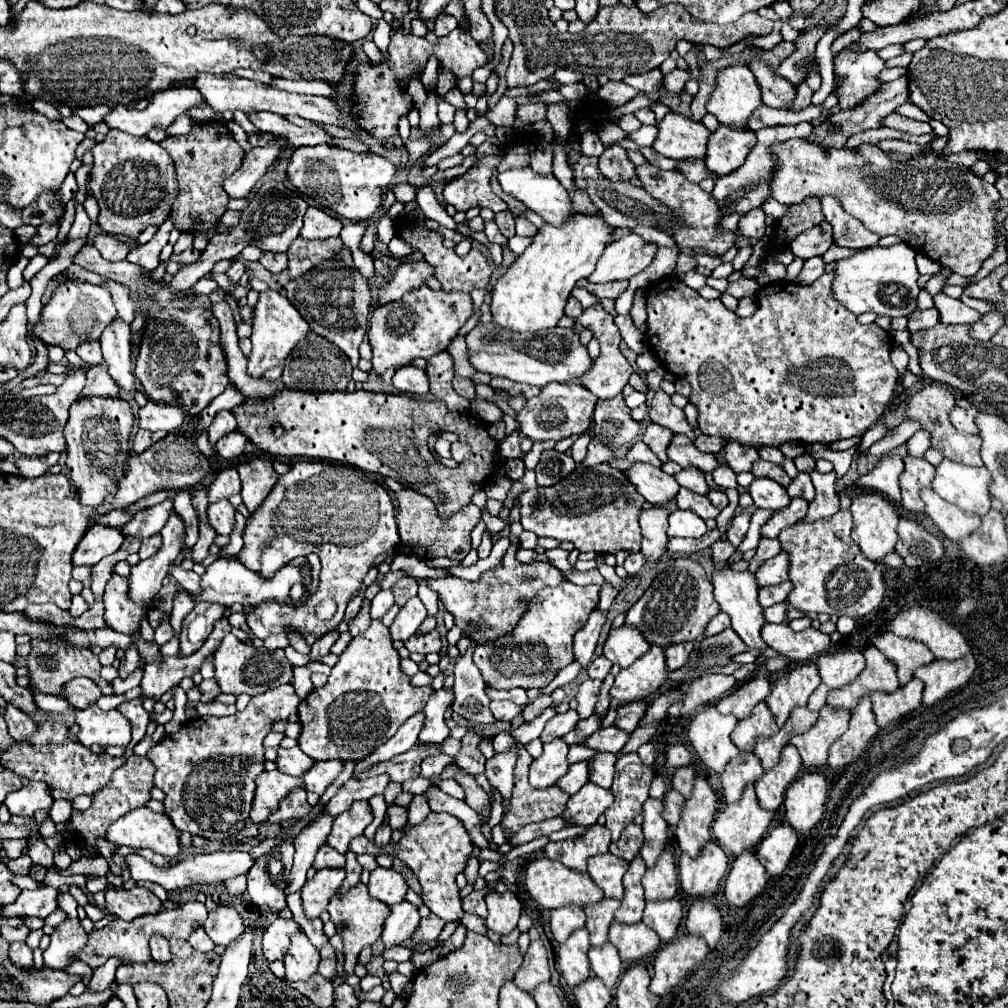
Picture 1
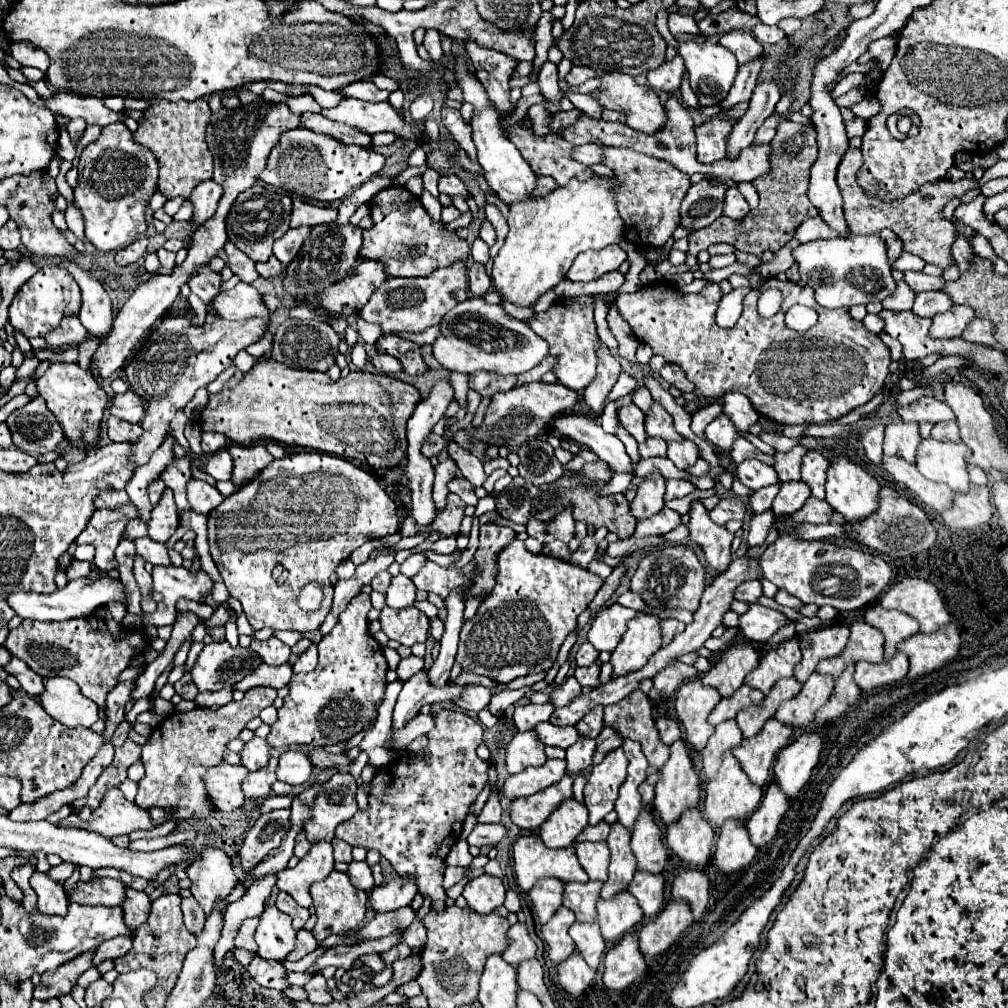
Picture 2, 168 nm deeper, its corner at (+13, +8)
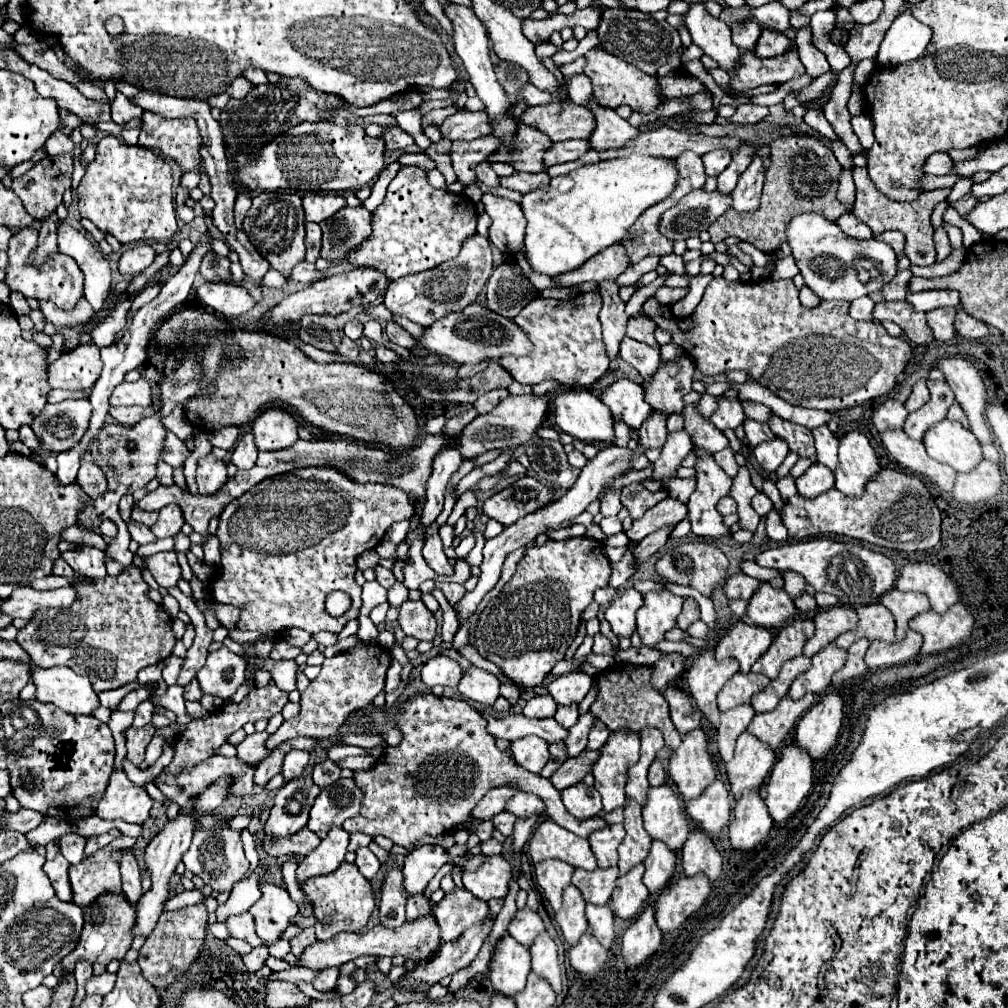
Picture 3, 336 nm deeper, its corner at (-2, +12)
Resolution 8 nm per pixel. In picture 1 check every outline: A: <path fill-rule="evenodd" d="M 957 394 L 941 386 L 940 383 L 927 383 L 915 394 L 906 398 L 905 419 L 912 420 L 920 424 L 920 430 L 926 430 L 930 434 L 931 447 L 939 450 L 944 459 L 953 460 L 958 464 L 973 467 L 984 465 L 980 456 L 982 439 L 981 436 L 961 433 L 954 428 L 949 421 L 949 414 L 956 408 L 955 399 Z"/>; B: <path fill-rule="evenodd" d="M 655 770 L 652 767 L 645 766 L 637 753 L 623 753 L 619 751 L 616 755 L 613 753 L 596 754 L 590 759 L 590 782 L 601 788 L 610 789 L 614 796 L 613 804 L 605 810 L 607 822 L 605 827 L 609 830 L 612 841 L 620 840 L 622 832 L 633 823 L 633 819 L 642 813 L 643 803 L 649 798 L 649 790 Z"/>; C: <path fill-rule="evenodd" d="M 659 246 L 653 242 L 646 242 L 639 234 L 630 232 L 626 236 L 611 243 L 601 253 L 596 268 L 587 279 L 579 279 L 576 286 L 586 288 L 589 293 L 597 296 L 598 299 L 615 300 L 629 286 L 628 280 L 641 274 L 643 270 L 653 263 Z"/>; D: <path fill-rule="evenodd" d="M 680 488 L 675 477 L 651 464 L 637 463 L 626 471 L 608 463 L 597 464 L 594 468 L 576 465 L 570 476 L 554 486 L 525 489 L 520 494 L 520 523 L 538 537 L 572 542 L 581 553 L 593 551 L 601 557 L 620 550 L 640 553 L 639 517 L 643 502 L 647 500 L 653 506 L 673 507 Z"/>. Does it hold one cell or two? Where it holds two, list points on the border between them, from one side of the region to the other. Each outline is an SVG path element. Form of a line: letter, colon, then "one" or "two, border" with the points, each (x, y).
A: one
B: two, border (616, 755), (614, 772), (610, 789)
C: two, border (586, 279), (593, 282), (606, 282), (618, 279), (625, 279), (627, 281)
D: two, border (625, 471), (624, 473), (636, 491), (645, 500)

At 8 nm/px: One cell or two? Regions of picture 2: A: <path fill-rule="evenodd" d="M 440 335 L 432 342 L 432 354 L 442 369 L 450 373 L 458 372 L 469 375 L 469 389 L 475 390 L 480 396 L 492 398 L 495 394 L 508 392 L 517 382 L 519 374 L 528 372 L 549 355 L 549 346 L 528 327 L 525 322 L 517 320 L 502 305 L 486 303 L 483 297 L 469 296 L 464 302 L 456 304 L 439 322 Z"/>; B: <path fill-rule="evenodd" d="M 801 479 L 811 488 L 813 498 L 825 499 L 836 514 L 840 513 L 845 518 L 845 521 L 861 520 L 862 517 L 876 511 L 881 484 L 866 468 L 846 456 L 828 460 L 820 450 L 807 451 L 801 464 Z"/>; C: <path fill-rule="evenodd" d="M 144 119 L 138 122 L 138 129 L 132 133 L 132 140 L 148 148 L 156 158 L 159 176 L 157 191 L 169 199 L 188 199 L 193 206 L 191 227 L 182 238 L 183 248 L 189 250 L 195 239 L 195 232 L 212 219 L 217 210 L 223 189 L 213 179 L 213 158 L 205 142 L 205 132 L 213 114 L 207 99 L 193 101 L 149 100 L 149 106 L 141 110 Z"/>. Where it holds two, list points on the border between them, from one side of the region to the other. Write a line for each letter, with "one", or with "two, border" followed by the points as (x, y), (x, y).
A: two, border (469, 375), (473, 372), (485, 370), (502, 375), (512, 374), (515, 377)
B: two, border (832, 460), (825, 473), (825, 498)
C: two, border (212, 179), (207, 178), (201, 182), (187, 198)

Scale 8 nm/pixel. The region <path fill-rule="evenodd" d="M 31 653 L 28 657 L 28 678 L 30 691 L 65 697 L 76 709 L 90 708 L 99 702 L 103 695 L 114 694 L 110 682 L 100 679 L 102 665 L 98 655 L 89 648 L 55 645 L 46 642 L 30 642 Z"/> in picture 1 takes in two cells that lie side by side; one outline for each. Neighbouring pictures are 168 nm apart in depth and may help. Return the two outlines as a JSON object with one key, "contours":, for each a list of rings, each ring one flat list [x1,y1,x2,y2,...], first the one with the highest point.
{"contours":[[[30,642,31,653,28,657,27,667,29,668,28,678,30,691,38,691,42,694,65,697,65,685,78,677,87,677,95,681,104,695,114,694,110,682,100,679,99,673,102,665,99,663,98,655,95,655,89,648,79,649,77,647,55,645,46,642]],[[78,677,65,685,64,695,71,707,84,709,96,705,99,699,103,698,104,692,101,692,99,686,90,678]]]}

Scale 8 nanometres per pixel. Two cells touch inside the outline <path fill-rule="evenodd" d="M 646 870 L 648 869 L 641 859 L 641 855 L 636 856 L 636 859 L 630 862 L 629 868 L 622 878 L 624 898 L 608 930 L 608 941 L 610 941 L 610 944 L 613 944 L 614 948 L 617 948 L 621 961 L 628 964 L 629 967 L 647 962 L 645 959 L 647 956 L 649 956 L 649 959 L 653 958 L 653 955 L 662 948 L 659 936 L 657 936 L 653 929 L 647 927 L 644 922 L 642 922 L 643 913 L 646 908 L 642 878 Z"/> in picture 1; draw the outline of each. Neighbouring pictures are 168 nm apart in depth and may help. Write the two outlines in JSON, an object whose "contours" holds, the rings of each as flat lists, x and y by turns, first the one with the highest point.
{"contours":[[[641,855,636,856,636,859,630,862,629,868,622,878,624,898,614,915,613,923,630,925,643,921,646,902,642,878,646,870,648,869,641,859]],[[642,921,630,925,612,923,608,930,608,941,617,948,621,961,629,967,647,962,647,956,653,958,662,948,659,936]]]}

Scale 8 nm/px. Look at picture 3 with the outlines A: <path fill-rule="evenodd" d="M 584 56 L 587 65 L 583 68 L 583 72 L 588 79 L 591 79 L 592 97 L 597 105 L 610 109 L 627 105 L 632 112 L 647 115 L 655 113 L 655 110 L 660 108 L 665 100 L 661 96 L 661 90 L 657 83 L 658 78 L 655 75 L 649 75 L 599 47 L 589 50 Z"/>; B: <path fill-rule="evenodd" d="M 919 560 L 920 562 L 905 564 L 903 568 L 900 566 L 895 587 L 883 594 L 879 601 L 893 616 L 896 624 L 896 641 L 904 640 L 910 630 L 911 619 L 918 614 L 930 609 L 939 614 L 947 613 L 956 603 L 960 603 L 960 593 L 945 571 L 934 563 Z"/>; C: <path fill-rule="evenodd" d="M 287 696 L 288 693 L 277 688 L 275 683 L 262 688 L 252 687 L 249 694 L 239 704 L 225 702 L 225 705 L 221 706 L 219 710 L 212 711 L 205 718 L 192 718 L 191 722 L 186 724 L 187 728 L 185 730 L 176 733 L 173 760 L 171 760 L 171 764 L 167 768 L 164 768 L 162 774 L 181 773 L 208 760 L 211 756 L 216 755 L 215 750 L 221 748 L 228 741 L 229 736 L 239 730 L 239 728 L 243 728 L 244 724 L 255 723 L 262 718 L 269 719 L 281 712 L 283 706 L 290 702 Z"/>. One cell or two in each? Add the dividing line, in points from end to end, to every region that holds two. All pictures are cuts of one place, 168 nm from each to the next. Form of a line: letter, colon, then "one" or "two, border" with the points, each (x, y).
A: one
B: two, border (895, 587), (901, 591), (922, 593), (928, 600), (931, 608)
C: one

